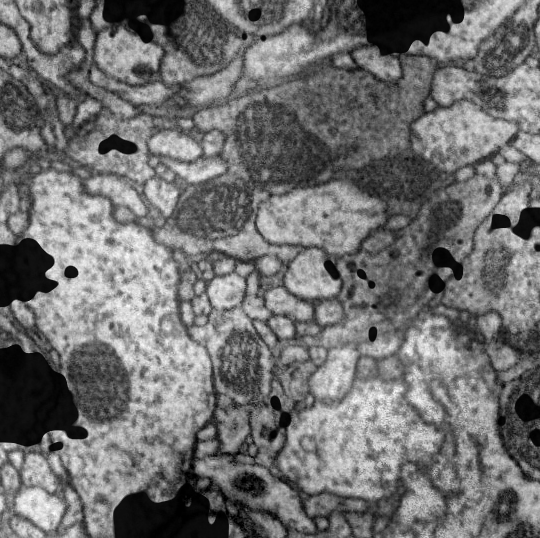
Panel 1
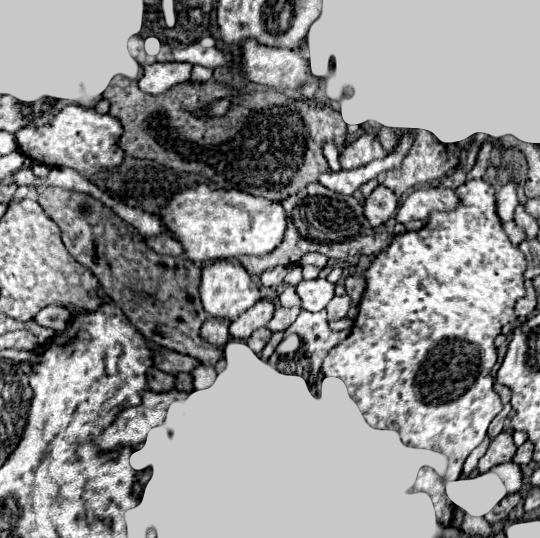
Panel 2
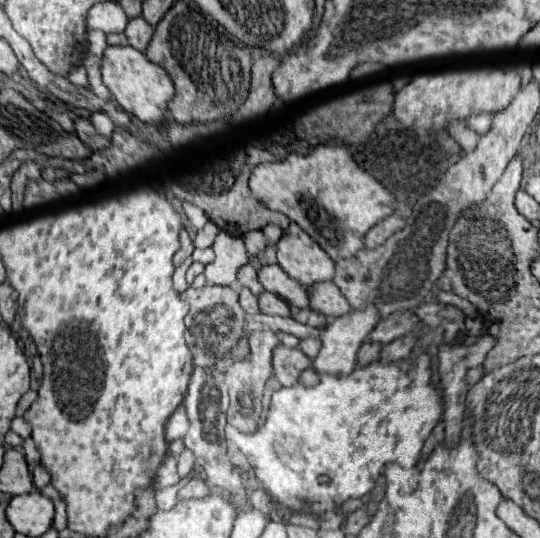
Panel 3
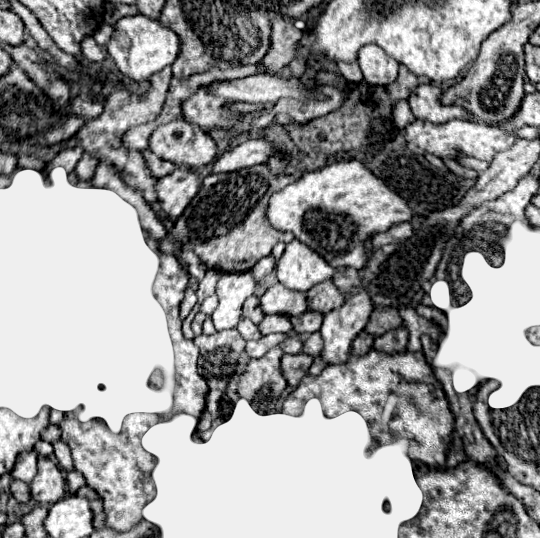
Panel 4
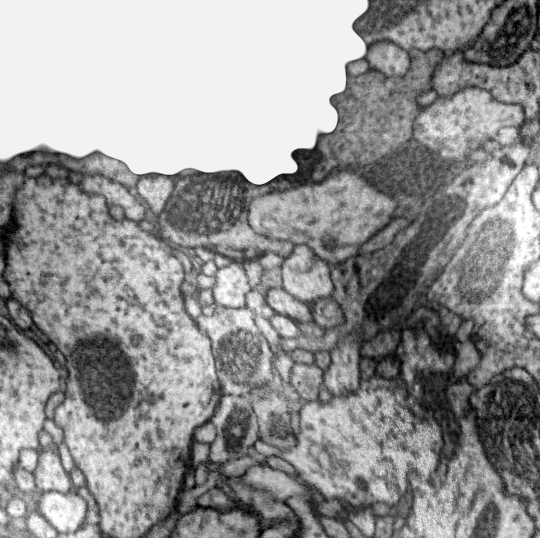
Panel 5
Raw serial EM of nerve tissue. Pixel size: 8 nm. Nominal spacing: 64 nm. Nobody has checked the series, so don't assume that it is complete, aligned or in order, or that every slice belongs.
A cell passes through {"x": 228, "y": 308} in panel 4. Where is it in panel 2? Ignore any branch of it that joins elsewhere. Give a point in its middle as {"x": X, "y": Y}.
{"x": 314, "y": 295}

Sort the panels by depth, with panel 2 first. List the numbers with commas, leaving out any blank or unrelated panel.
2, 1, 5, 3, 4

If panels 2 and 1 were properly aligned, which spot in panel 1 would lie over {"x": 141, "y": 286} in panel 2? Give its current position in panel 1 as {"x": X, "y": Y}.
{"x": 401, "y": 279}

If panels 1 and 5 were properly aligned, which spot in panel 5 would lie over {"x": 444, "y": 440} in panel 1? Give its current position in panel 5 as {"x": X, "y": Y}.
{"x": 439, "y": 445}

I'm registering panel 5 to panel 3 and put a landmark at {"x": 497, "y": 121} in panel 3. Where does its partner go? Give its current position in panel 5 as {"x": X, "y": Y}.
{"x": 506, "y": 135}

